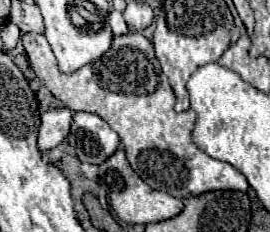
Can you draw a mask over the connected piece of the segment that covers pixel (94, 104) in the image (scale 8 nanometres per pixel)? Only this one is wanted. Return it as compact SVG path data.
M25 33L21 41L31 69L55 95L55 99L71 111L89 111L107 121L107 125L119 135L133 171L151 189L161 189L183 199L219 189L249 189L243 173L225 161L209 157L191 141L195 111L175 113L173 89L159 67L153 43L141 33L115 35L111 49L103 57L69 75L59 71L55 59L51 57L51 47L43 35Z

